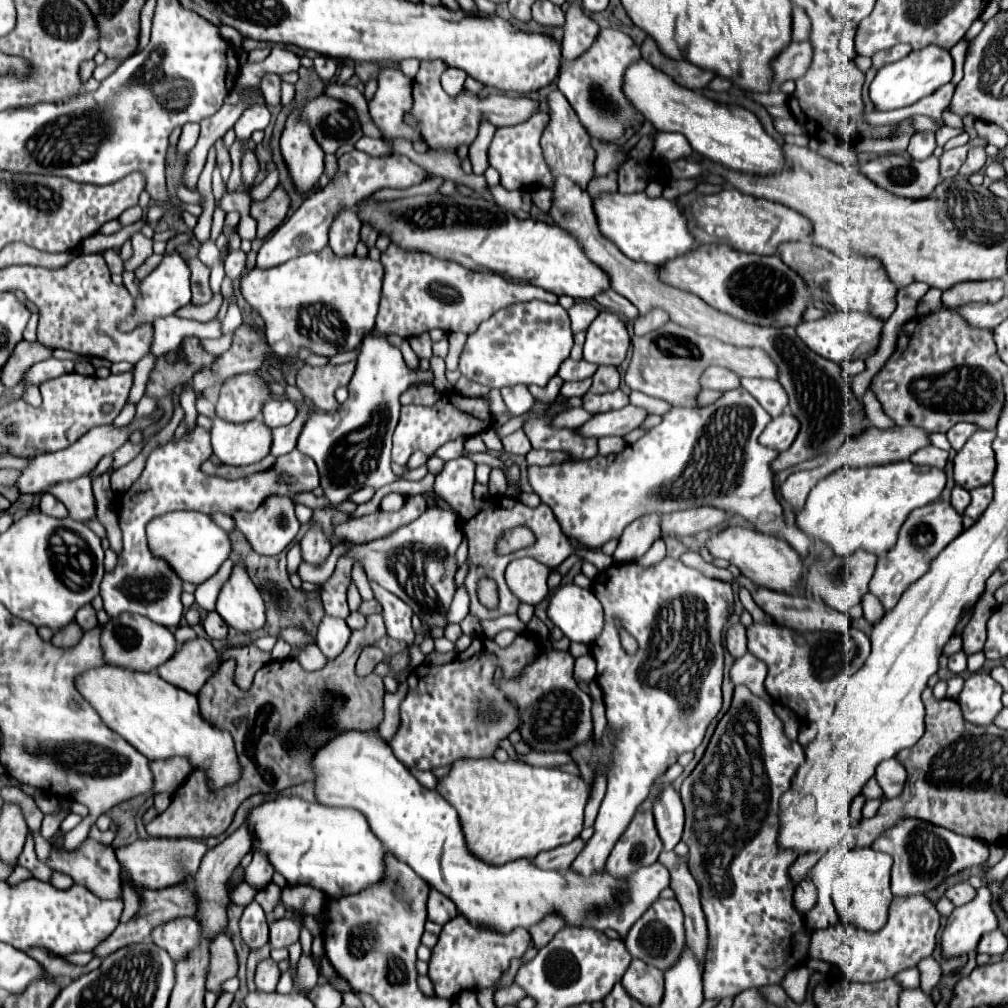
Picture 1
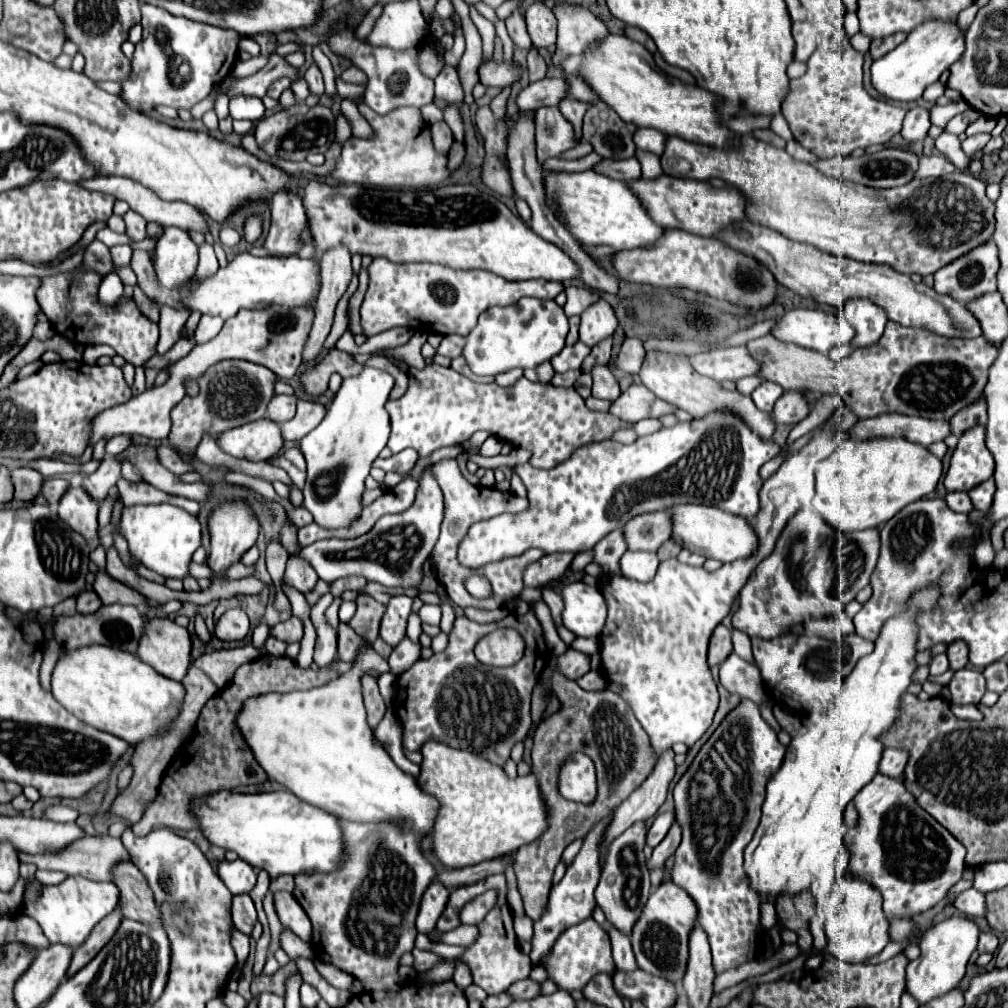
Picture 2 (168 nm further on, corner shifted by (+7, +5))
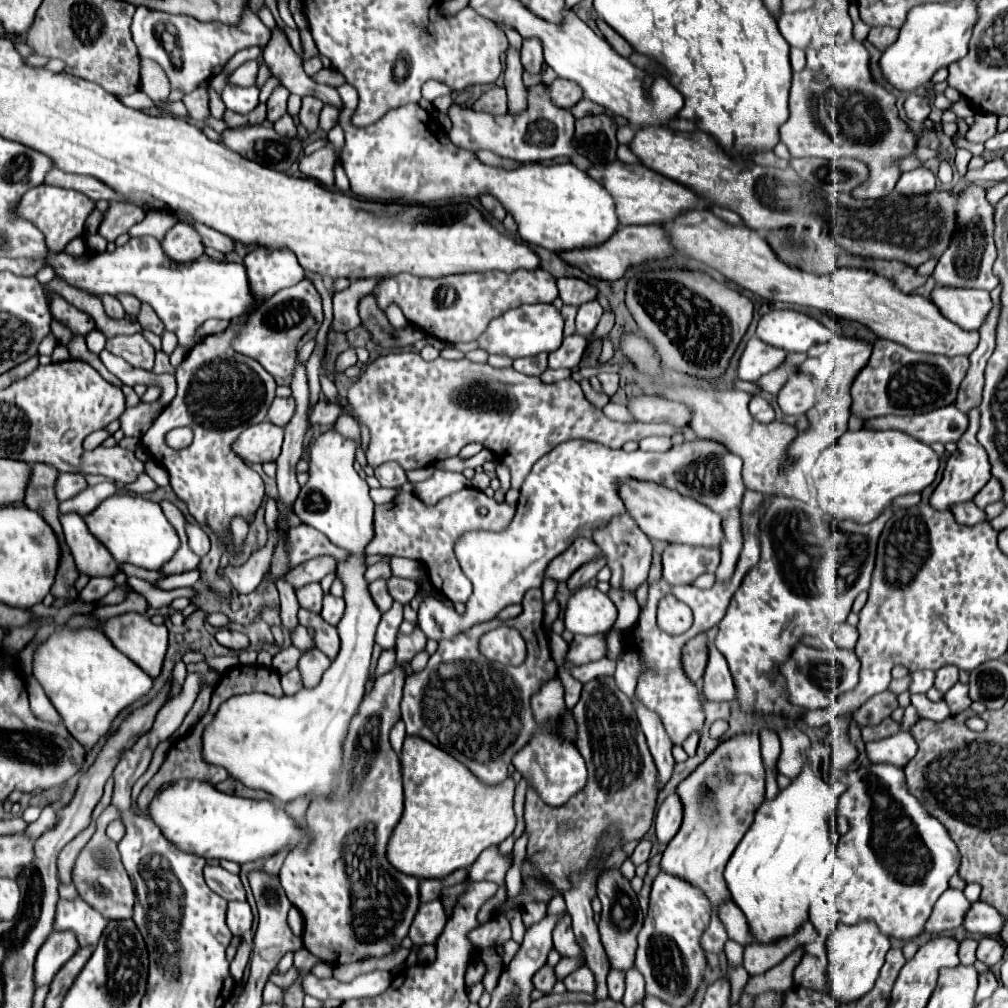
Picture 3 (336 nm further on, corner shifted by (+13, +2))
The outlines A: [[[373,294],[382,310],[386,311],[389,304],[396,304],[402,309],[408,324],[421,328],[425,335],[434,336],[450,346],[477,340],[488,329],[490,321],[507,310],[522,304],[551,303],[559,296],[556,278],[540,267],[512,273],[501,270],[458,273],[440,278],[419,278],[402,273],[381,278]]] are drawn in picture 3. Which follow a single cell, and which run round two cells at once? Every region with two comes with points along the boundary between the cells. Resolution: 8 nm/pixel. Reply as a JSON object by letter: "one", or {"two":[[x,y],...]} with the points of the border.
{"A":"one"}

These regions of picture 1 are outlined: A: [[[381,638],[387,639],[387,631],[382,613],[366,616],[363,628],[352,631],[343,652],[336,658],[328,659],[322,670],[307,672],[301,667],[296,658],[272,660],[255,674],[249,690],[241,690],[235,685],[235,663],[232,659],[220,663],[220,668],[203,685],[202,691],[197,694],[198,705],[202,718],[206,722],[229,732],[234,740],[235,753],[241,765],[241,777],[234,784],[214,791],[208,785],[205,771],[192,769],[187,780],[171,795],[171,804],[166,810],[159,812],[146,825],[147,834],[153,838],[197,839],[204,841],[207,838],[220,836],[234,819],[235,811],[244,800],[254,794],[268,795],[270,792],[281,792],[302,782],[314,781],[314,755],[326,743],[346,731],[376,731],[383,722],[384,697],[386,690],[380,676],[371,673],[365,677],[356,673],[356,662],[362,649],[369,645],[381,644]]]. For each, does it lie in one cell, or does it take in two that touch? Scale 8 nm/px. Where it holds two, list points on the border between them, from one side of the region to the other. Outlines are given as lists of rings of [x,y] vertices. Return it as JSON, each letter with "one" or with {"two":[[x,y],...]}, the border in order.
{"A":"one"}

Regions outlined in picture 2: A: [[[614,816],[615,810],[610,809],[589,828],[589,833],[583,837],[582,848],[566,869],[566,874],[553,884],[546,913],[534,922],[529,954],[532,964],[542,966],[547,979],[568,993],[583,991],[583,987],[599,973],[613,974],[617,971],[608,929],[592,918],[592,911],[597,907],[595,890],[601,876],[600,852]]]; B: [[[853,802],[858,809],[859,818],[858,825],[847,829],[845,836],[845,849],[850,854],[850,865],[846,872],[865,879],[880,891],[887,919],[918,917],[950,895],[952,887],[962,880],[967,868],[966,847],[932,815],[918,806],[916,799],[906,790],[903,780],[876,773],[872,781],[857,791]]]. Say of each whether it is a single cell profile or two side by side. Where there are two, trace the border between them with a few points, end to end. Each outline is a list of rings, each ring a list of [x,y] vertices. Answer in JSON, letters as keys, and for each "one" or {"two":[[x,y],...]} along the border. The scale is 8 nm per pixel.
{"A":{"two":[[591,918],[585,918],[568,926],[554,940],[549,950],[536,962],[537,965]]},"B":"one"}

